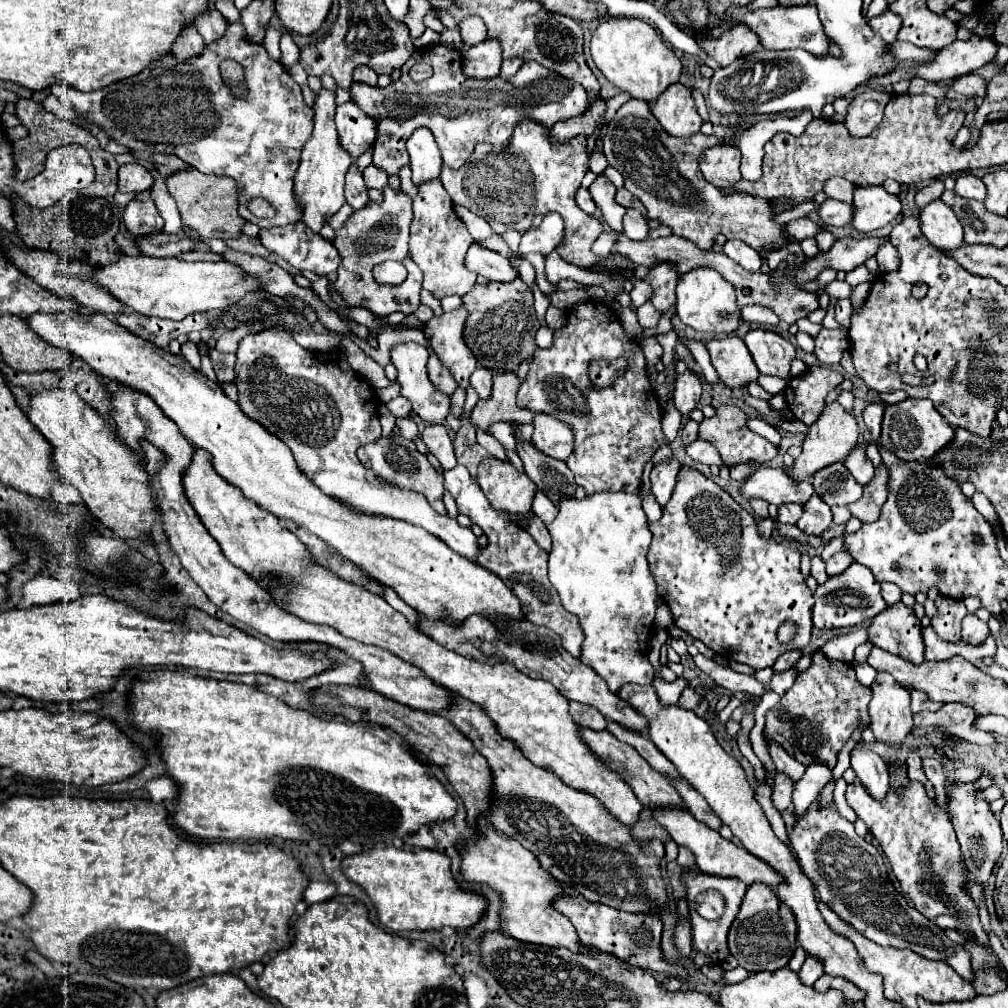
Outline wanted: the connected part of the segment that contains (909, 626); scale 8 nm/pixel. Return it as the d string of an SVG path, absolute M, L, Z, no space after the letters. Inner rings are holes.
M901 601L879 613L869 625L869 641L883 651L899 655L911 663L923 663L925 645L921 623L915 611Z

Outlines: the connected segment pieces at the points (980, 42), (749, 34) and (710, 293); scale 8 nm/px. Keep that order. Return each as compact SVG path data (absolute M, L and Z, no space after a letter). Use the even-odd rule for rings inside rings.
M991 37L953 41L951 45L941 49L933 61L921 63L917 67L917 75L929 81L951 81L991 63L997 55L997 47L999 45Z
M737 25L731 31L719 35L719 39L699 39L697 45L713 57L719 67L731 65L735 59L751 55L755 49L759 49L759 39L753 31L749 31L745 25Z
M707 267L691 269L679 277L675 303L677 303L677 315L685 325L711 337L733 335L741 319L741 309L735 301L735 289L717 271Z

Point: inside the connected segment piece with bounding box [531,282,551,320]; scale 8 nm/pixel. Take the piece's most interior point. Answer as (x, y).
(541, 303)

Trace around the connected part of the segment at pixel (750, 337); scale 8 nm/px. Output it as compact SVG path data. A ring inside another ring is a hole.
M753 329L745 335L745 345L763 375L791 379L789 367L795 359L795 347L775 331Z

